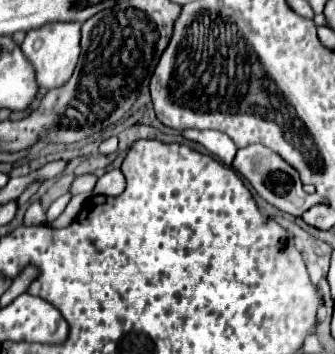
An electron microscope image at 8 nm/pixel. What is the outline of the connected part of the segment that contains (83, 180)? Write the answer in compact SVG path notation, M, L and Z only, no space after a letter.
M78 175L74 181L72 181L72 185L70 185L70 193L72 195L78 195L78 193L88 193L88 191L92 191L94 189L94 185L96 185L96 175Z

